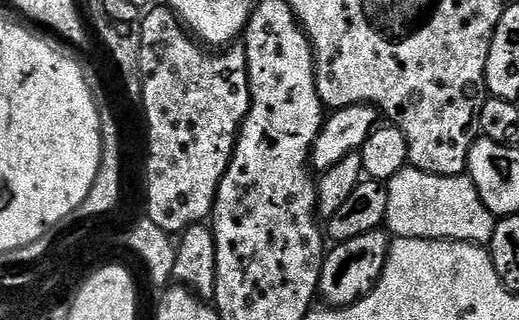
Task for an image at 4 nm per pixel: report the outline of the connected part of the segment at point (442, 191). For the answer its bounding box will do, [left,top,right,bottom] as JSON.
[385,165,497,245]

